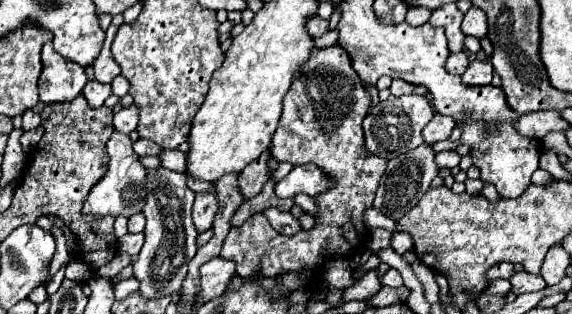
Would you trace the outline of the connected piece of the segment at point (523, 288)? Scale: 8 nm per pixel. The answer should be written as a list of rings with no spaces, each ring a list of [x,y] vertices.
[[[527,271],[515,273],[509,281],[511,281],[511,291],[515,295],[527,293],[527,291],[541,291],[545,287],[545,281],[539,275],[533,275],[533,273],[527,273]]]

